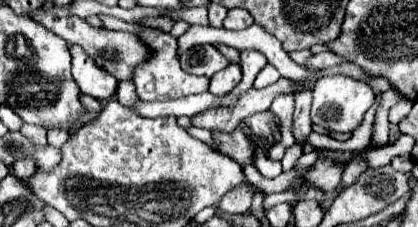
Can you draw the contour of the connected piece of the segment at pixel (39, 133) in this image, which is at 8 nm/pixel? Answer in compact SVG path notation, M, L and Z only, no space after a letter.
M24 124L20 128L20 132L24 132L26 136L32 138L32 142L36 144L46 144L46 130L42 126L32 126L32 124Z

